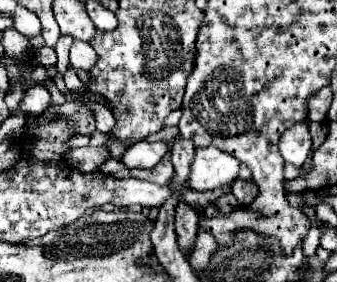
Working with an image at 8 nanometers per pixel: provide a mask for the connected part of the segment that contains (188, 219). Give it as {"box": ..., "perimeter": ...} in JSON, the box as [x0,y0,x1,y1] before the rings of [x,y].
{"box":[176,201,200,255],"perimeter":[[[180,201],[176,209],[176,235],[178,235],[180,249],[184,255],[194,247],[194,239],[198,233],[198,221],[200,221],[200,211]]]}

